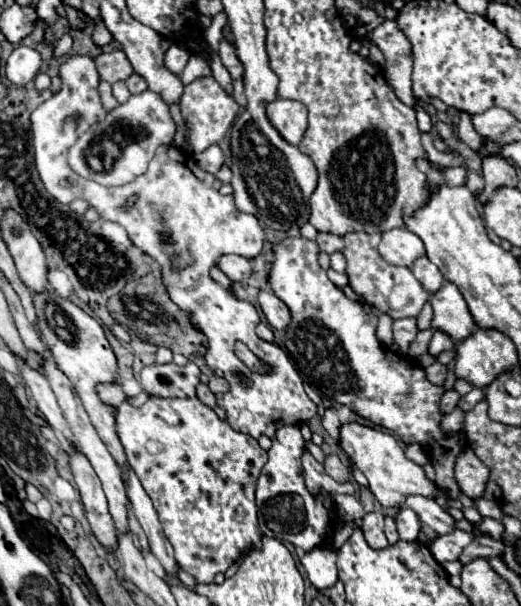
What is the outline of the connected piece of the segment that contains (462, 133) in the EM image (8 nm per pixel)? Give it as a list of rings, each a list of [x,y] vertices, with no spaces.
[[[448,107],[448,115],[450,117],[460,117],[460,125],[458,125],[458,137],[468,145],[472,147],[474,151],[478,151],[482,147],[482,137],[476,133],[476,129],[472,127],[472,119],[466,111],[460,111],[460,109],[454,109],[454,107]]]

